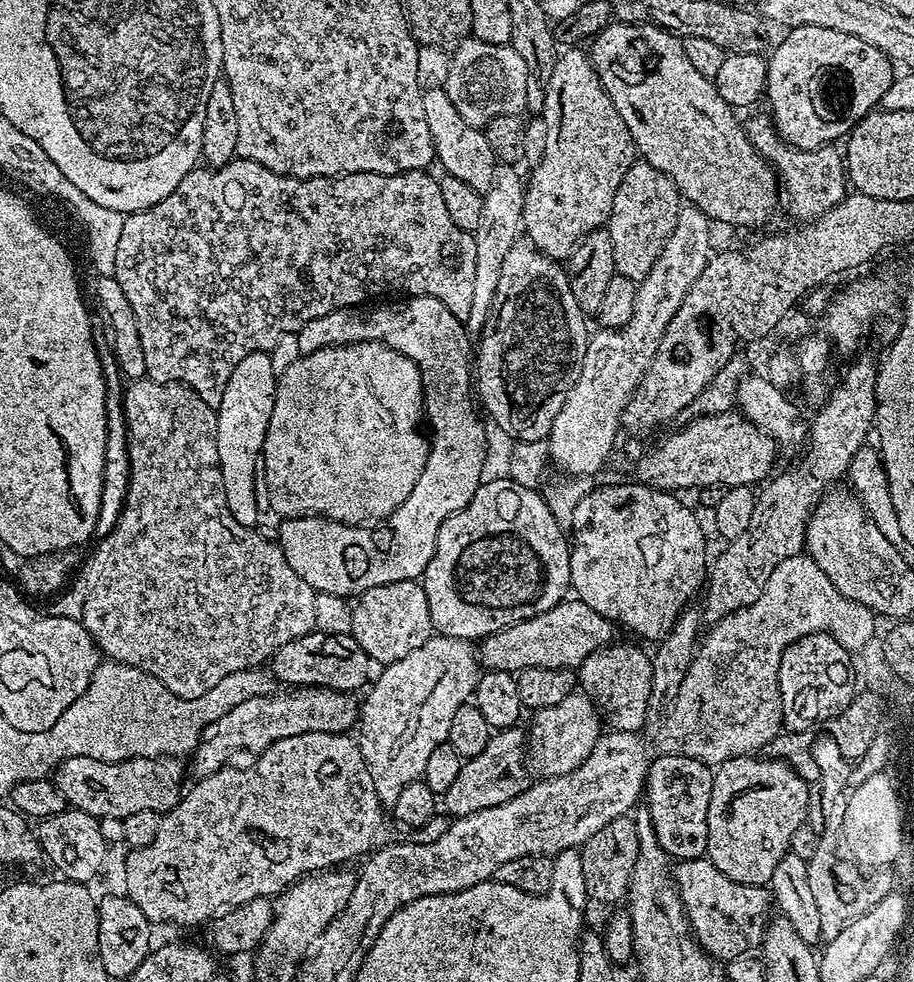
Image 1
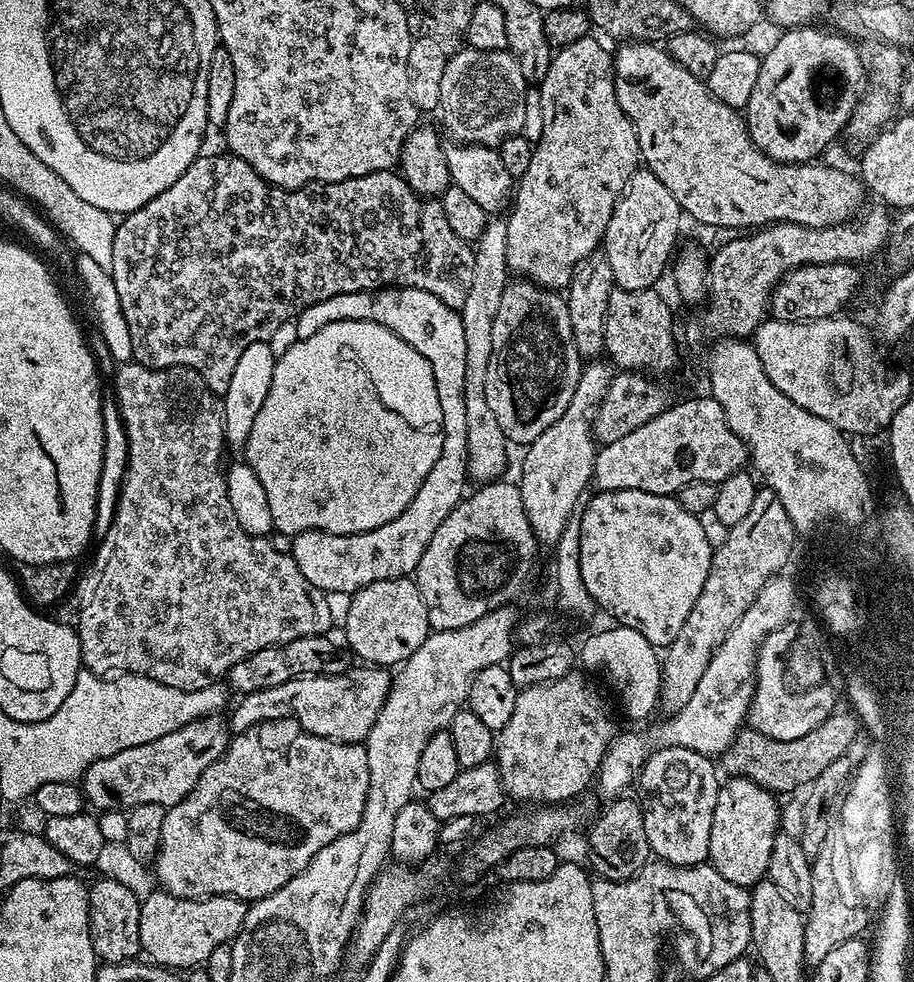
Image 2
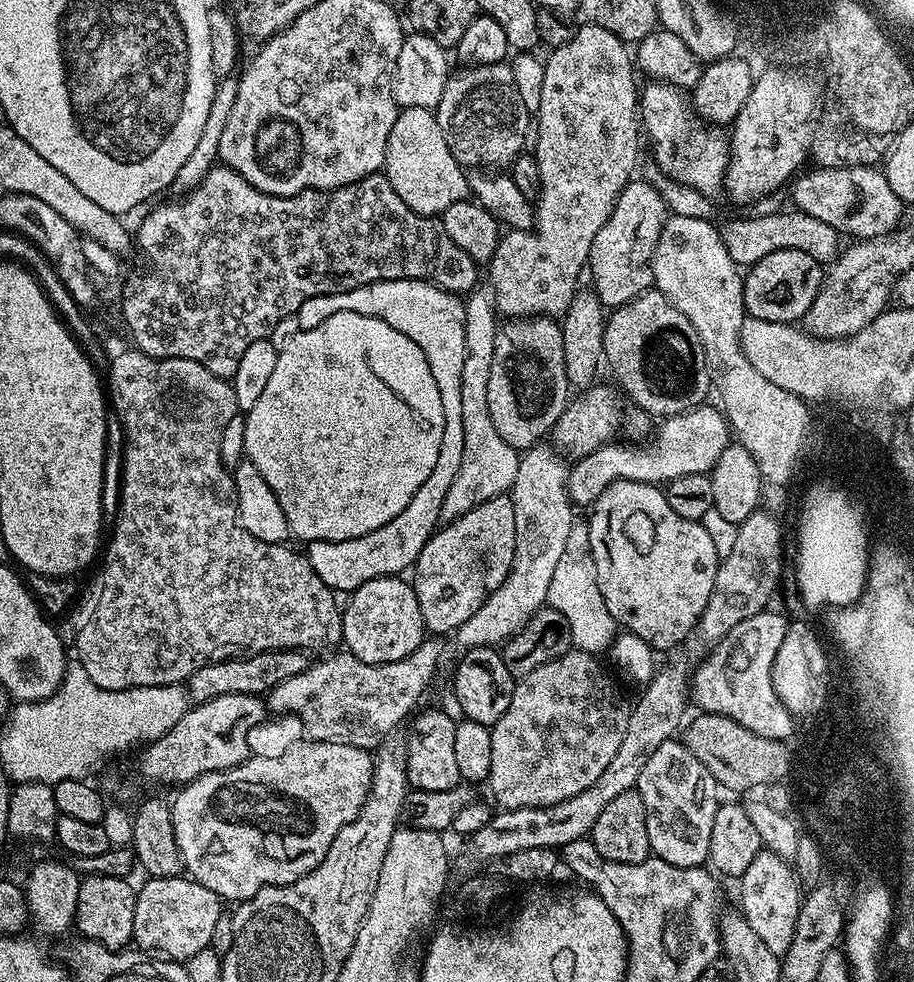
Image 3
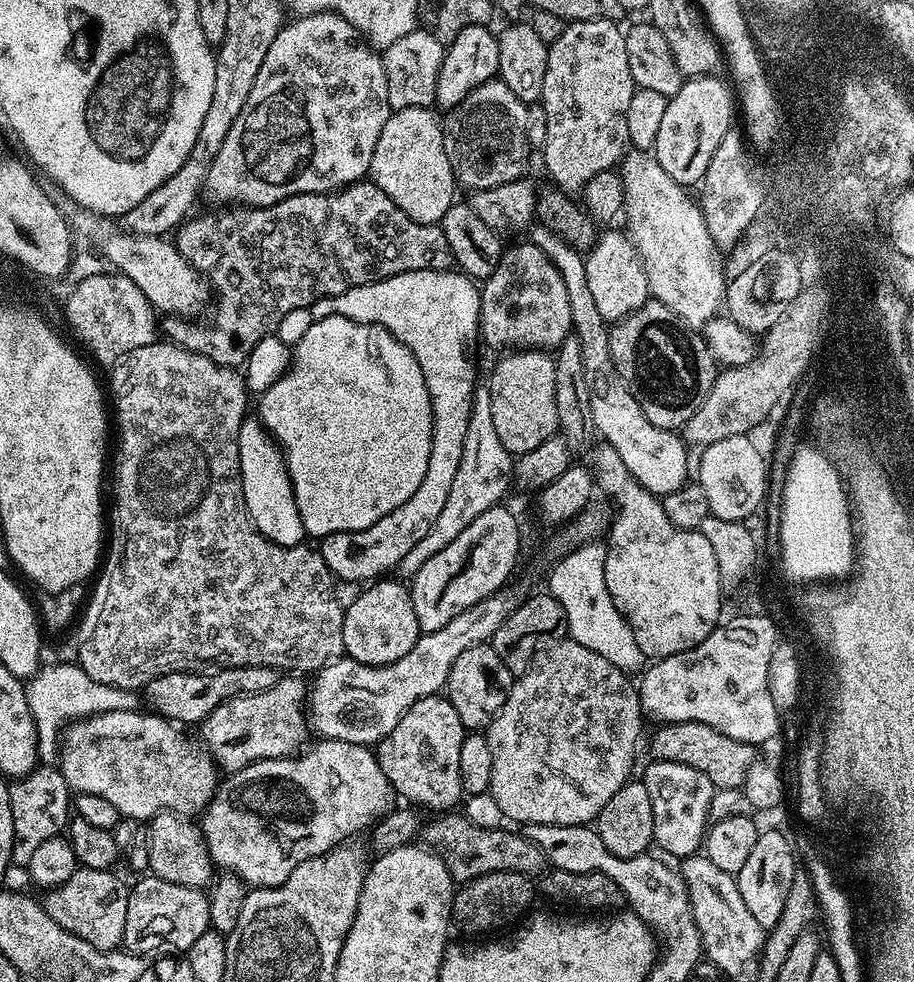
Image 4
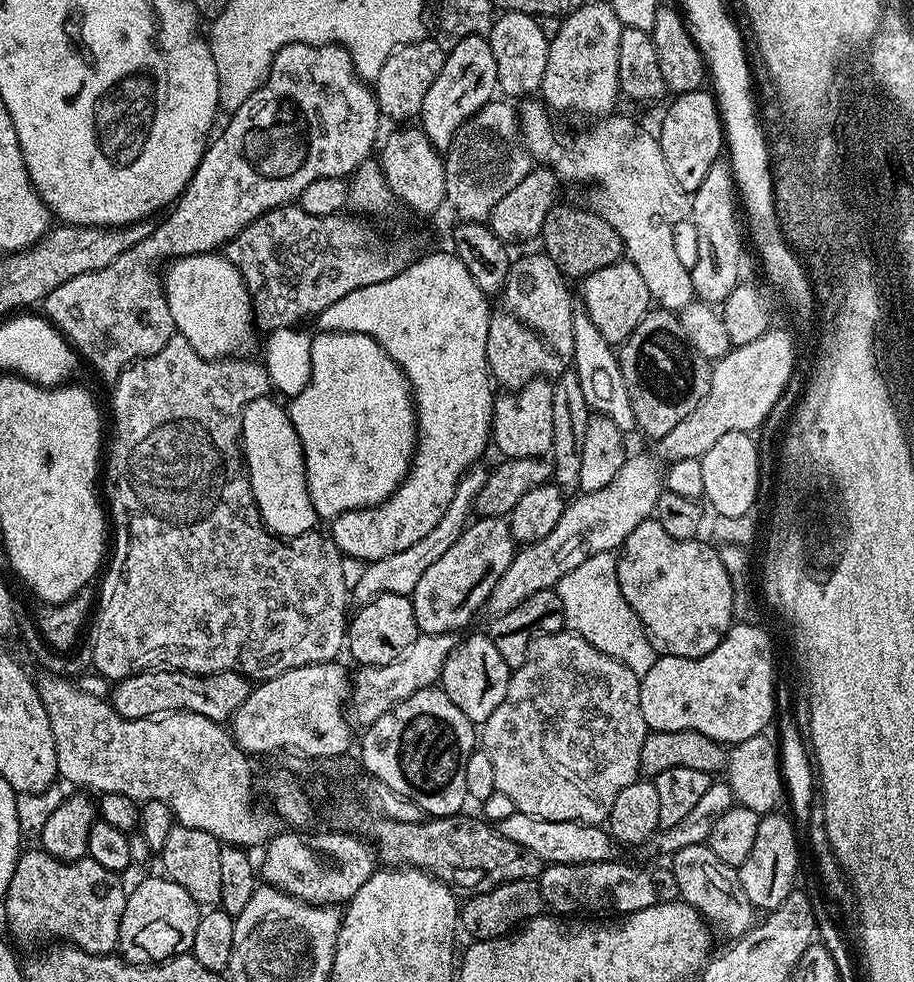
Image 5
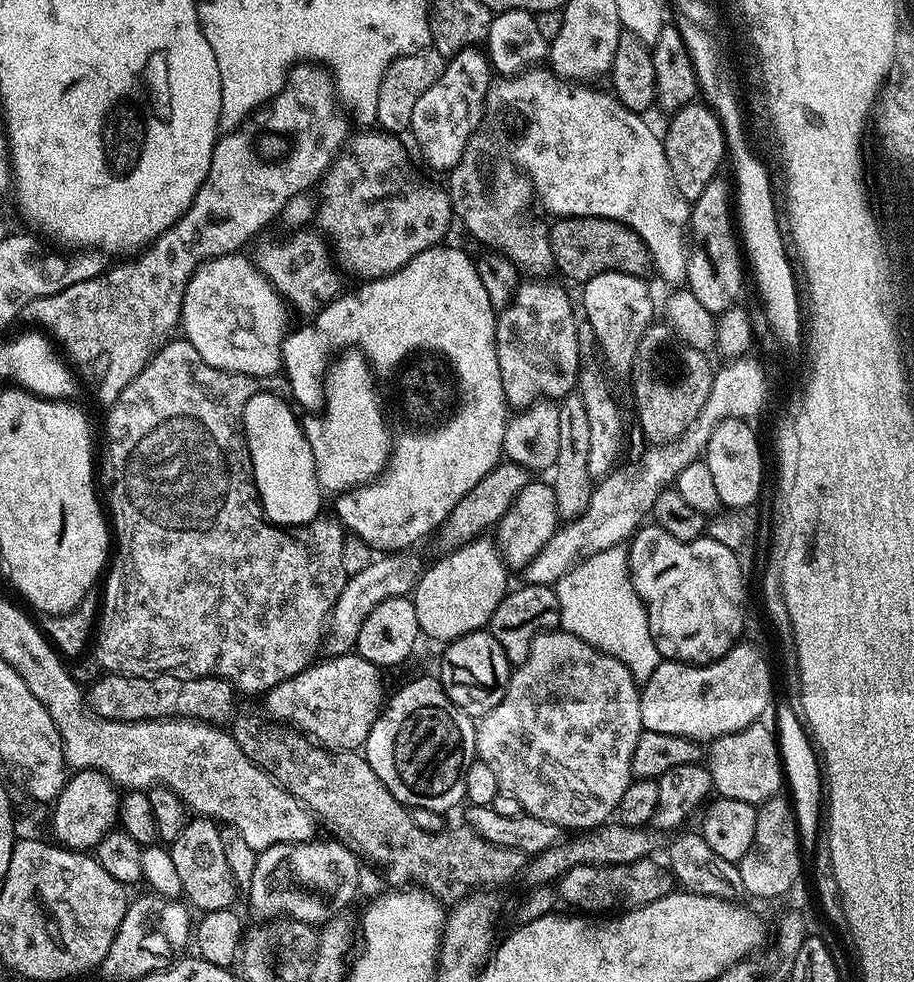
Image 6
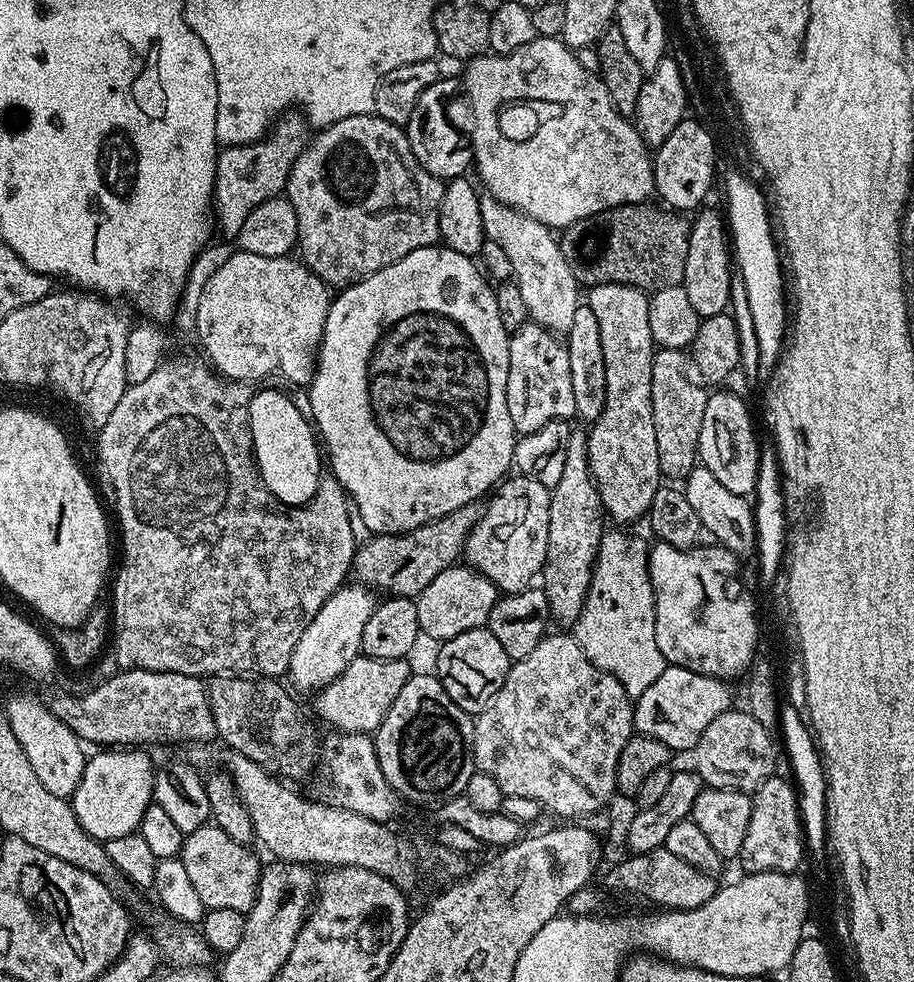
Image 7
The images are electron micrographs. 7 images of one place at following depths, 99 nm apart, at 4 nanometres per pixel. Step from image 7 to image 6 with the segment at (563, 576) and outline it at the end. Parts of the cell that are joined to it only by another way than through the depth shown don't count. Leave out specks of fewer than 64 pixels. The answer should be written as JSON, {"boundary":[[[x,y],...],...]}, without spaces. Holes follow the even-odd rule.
{"boundary":[[[578,394],[565,396],[558,404],[558,458],[550,470],[550,483],[556,495],[556,515],[561,521],[576,520],[590,506],[594,478],[588,469],[590,462],[590,421],[586,406]]]}

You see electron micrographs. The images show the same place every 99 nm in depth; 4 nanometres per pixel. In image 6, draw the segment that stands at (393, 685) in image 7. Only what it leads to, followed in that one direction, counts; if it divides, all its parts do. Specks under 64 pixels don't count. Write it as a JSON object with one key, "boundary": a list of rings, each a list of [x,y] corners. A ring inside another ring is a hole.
{"boundary":[[[345,654],[324,658],[324,661],[313,663],[303,668],[293,680],[282,682],[274,686],[266,693],[268,708],[273,712],[273,717],[279,721],[291,721],[299,731],[307,734],[315,743],[336,752],[351,752],[363,749],[366,738],[374,726],[376,719],[380,717],[380,709],[386,703],[386,691],[380,681],[381,669],[377,668],[366,658],[355,654]]]}

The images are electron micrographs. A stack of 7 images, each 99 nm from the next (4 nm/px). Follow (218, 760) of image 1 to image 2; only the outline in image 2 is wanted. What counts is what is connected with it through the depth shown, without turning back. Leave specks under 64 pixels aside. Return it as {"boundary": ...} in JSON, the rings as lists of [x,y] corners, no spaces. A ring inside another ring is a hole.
{"boundary":[[[356,666],[337,676],[303,676],[290,682],[282,682],[282,686],[270,686],[270,690],[258,690],[248,696],[240,696],[240,705],[230,716],[230,728],[233,733],[244,734],[255,724],[268,724],[271,720],[288,720],[293,716],[301,724],[303,731],[309,736],[321,736],[343,744],[359,744],[367,741],[370,730],[382,710],[392,688],[393,673],[384,666]]]}

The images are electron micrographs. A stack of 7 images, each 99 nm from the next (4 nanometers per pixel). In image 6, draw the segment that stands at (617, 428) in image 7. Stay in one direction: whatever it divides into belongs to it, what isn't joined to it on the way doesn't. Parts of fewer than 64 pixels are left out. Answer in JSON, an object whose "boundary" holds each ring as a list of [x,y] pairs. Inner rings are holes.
{"boundary":[[[621,272],[598,274],[598,278],[583,281],[584,316],[588,319],[585,321],[596,335],[596,348],[604,355],[603,363],[609,373],[624,377],[631,373],[638,342],[642,342],[642,334],[653,323],[652,296],[644,282],[641,277]]]}

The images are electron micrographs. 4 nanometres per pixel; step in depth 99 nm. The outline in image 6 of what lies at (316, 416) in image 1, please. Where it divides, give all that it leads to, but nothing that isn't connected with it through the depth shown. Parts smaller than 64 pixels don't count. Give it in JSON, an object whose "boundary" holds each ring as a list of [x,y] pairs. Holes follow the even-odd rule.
{"boundary":[[[358,350],[343,351],[324,378],[324,407],[317,420],[304,420],[303,428],[313,451],[317,482],[325,493],[339,494],[367,483],[384,470],[390,451],[390,428],[384,425],[376,401],[377,383]]]}

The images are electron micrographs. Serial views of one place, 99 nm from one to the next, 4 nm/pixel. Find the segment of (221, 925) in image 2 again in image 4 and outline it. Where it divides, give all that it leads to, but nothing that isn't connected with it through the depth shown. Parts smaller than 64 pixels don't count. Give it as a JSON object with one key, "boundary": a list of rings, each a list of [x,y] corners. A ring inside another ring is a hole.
{"boundary":[[[144,874],[139,877],[140,880],[135,885],[131,885],[128,893],[128,905],[126,906],[126,948],[127,951],[133,954],[184,954],[187,953],[190,946],[194,946],[194,942],[203,934],[209,931],[210,925],[208,923],[208,897],[201,889],[191,888],[190,886],[178,886],[174,882],[166,882],[162,878],[153,876],[151,874]]]}

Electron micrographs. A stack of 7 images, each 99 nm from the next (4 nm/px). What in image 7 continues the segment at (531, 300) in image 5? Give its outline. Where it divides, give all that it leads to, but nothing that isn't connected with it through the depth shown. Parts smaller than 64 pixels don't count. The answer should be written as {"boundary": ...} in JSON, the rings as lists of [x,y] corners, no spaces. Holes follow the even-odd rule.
{"boundary":[[[535,322],[524,323],[517,332],[508,337],[510,346],[510,370],[506,378],[506,410],[510,410],[510,422],[518,434],[542,430],[546,422],[571,421],[576,416],[574,385],[570,383],[570,354],[568,345],[557,333]]]}

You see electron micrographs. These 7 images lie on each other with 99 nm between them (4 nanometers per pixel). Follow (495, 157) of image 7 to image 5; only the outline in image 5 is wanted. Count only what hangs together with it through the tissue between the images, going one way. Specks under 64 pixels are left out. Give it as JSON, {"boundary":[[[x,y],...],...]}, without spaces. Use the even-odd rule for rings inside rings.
{"boundary":[[[521,99],[518,115],[522,139],[537,161],[551,168],[561,181],[593,180],[596,183],[595,211],[599,212],[602,218],[606,218],[606,222],[610,222],[614,230],[618,230],[627,259],[638,262],[642,282],[646,282],[646,290],[650,290],[653,301],[664,310],[679,310],[693,303],[692,274],[689,265],[680,261],[680,252],[676,249],[676,232],[672,229],[683,220],[685,223],[690,212],[690,196],[680,189],[678,182],[674,182],[666,166],[666,158],[662,158],[659,139],[653,133],[651,136],[650,133],[643,132],[630,117],[612,114],[603,122],[597,123],[600,125],[593,132],[577,138],[576,152],[564,152],[563,146],[556,141],[556,136],[552,133],[553,117],[539,99]]]}

